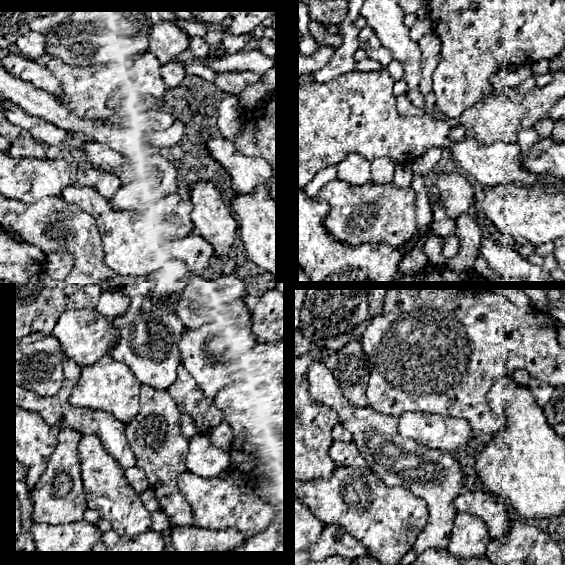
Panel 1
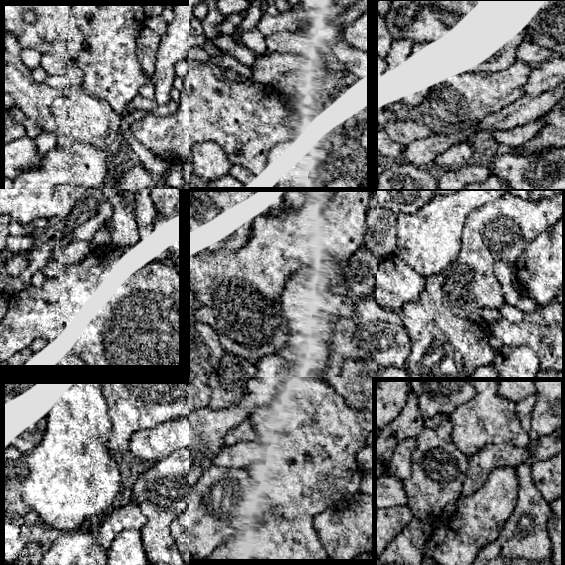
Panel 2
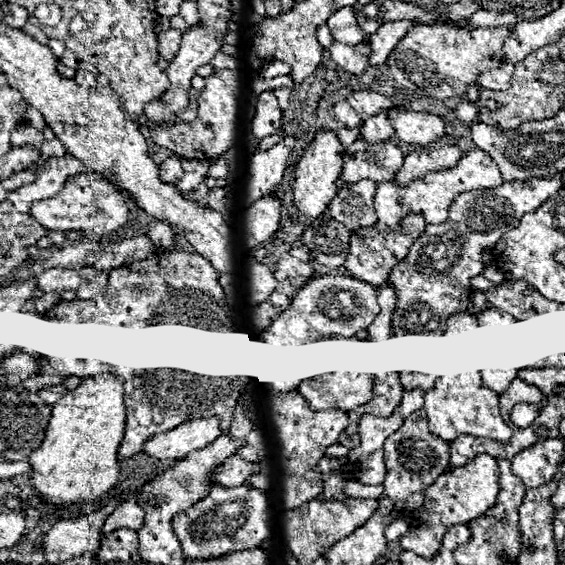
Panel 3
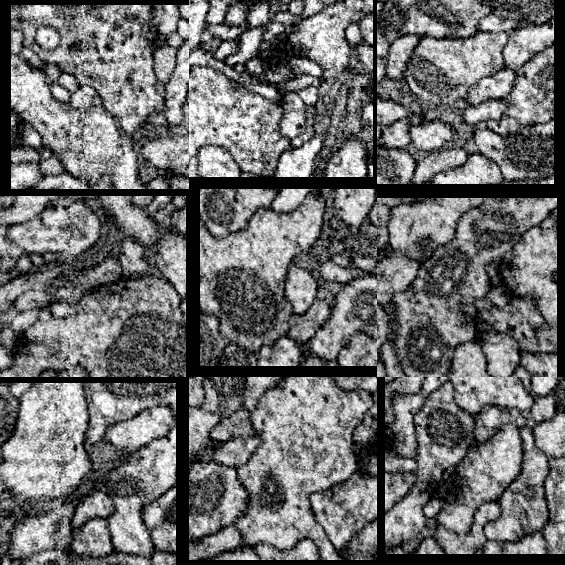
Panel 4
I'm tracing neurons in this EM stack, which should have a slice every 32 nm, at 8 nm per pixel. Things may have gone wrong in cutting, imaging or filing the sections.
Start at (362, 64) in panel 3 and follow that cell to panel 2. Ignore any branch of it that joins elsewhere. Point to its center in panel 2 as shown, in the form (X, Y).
(359, 63)

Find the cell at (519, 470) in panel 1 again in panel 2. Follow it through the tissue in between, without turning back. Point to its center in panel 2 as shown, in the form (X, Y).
(72, 476)

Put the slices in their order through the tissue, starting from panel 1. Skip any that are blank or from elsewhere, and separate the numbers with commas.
1, 2, 4, 3

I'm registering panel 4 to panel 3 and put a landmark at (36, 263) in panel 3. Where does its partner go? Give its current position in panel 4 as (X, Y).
(14, 283)

